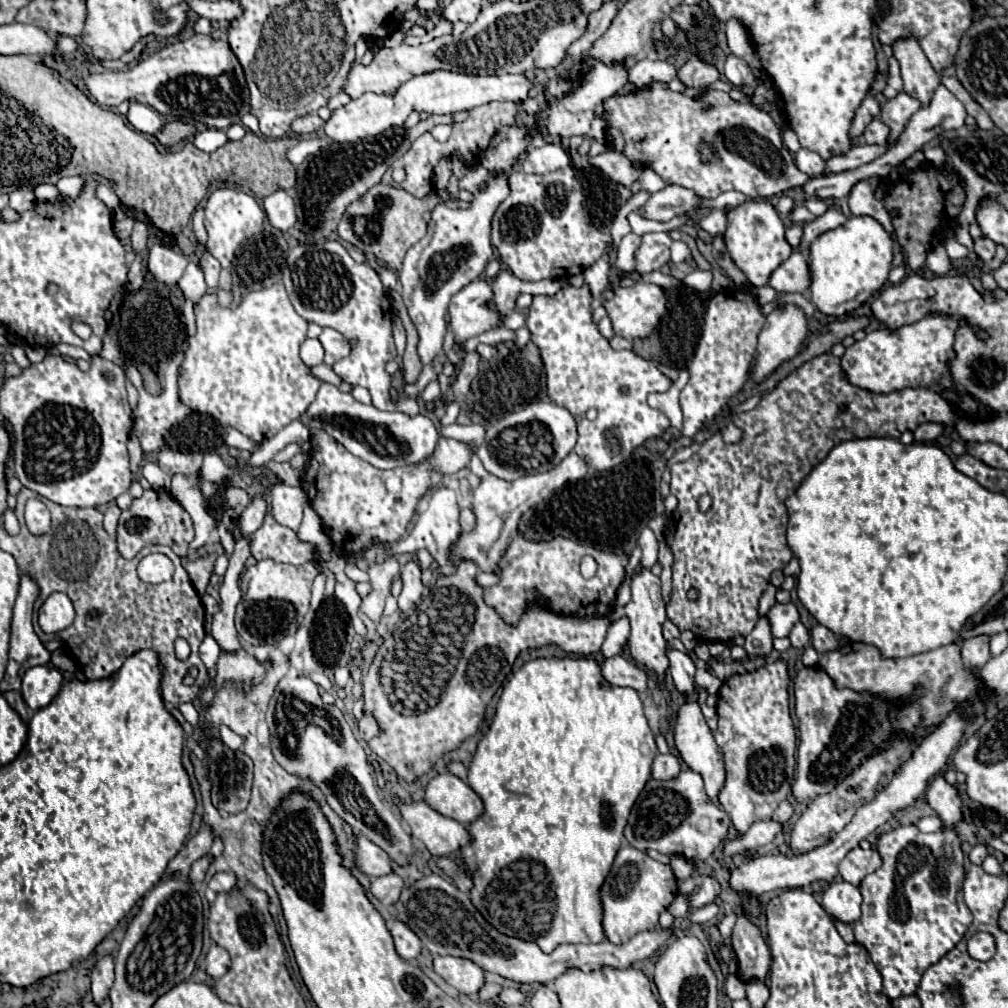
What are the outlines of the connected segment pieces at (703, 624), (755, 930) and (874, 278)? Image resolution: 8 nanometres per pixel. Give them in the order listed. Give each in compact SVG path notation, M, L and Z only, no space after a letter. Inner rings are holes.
M823 353L789 373L771 393L759 401L755 409L733 415L733 423L743 433L739 443L725 443L721 439L721 429L703 441L699 451L693 453L687 461L671 465L671 491L679 499L679 505L667 523L667 545L673 553L673 589L669 605L665 605L669 621L673 621L679 631L691 631L697 639L703 641L731 641L739 635L747 635L759 619L757 607L769 583L769 575L775 569L783 569L793 557L785 541L785 527L789 519L785 499L795 493L809 471L819 461L823 461L835 445L847 441L847 437L869 435L899 439L903 431L913 432L918 425L927 421L953 427L957 415L951 403L943 401L943 397L931 389L917 387L893 391L887 395L871 395L869 391L853 387L843 377L837 357L831 353ZM703 495L711 495L713 499L713 505L707 513L699 511L699 499ZM689 587L699 591L697 601L689 601L685 597Z
M739 915L731 933L731 943L737 957L739 979L743 983L765 981L771 967L771 951L761 929L745 915Z
M867 215L851 217L845 225L819 235L809 247L809 265L811 265L811 299L815 301L821 313L833 313L835 317L849 313L863 305L875 291L879 291L891 271L893 263L893 237L883 229L883 225Z

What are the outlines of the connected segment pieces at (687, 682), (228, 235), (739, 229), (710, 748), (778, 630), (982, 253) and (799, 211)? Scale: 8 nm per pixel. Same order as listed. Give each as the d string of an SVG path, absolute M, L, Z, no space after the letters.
M669 651L669 673L673 677L673 685L683 695L695 693L695 663L687 653Z
M219 187L213 193L209 193L205 201L205 229L207 229L207 251L221 263L221 267L229 267L237 247L251 235L257 235L263 231L265 223L265 209L257 203L257 199L249 193Z
M765 199L745 201L739 207L727 211L727 229L723 233L723 239L735 265L755 287L767 285L771 273L793 253L791 245L785 239L785 227L779 213L775 215L775 207Z
M687 701L681 709L679 709L679 717L677 717L677 727L675 727L675 745L677 745L677 751L681 753L683 761L689 765L691 771L699 773L703 777L703 783L705 783L705 793L707 797L721 807L719 803L719 791L725 783L725 765L723 765L723 753L719 749L719 745L715 743L707 723L705 723L705 717L701 713L701 707L697 701Z
M777 603L769 613L767 613L769 625L771 625L771 633L773 637L787 637L789 631L793 629L793 625L799 621L799 613L795 609L793 603Z
M977 237L977 239L973 239L973 251L977 253L977 257L983 263L989 263L991 257L995 255L995 243L987 237Z
M801 205L801 207L795 207L789 217L791 217L793 223L809 223L809 221L817 219L817 217L815 217L807 207L803 207L803 205Z

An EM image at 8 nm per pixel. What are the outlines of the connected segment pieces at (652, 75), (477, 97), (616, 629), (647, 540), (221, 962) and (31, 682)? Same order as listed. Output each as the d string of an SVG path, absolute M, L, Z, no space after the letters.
M639 59L627 69L627 81L635 87L649 87L651 83L667 83L675 79L675 69L661 59Z
M429 73L423 77L413 77L411 81L407 81L405 85L401 85L399 93L395 93L395 97L383 97L383 95L375 95L375 93L365 93L359 99L353 99L349 105L333 111L333 117L325 123L325 133L337 141L337 143L351 143L357 139L365 139L371 137L375 133L383 133L389 127L399 127L405 123L407 115L417 109L417 111L427 111L427 113L435 113L435 115L445 115L445 113L459 113L459 111L469 111L477 105L489 103L489 101L521 101L527 97L527 93L531 91L533 83L525 77L525 75L491 75L491 77L477 77L477 75L463 75L463 73Z
M623 617L615 623L609 625L607 629L607 635L605 635L605 641L603 641L603 655L605 657L615 657L621 653L621 647L627 643L627 637L629 637L629 619Z
M649 527L641 531L641 535L639 535L639 547L643 551L643 557L641 557L643 565L653 567L655 561L657 561L657 539L655 539L655 535L653 535L653 531Z
M213 945L205 957L205 971L213 977L213 979L219 979L227 973L231 965L231 959L229 959L229 953L219 947L219 945Z
M51 665L31 667L23 675L23 685L21 685L23 701L33 711L47 707L57 697L59 689L61 689L61 681L63 681L61 673Z

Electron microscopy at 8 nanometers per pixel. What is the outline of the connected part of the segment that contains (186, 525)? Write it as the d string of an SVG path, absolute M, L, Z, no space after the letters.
M145 489L141 497L133 499L131 507L121 513L117 527L117 549L125 559L133 559L137 551L145 545L169 545L179 557L189 553L189 543L193 541L193 523L189 513L173 499L165 489Z

